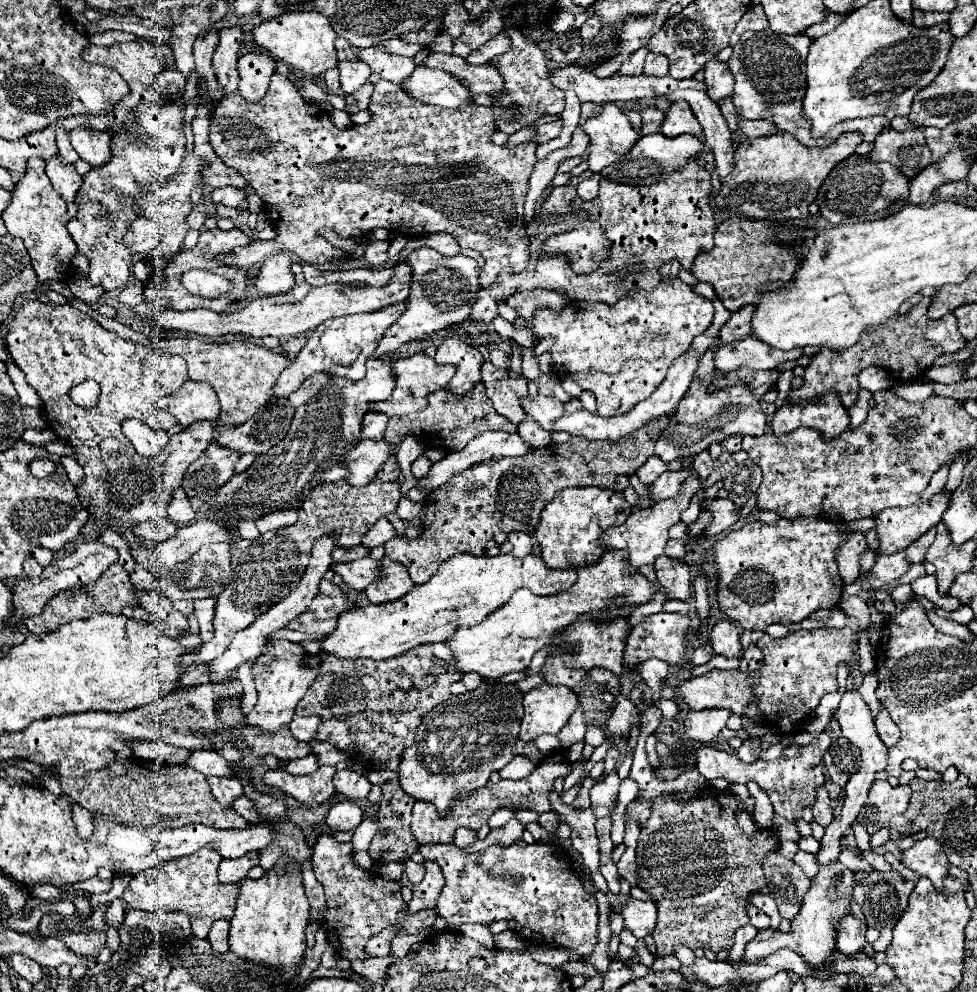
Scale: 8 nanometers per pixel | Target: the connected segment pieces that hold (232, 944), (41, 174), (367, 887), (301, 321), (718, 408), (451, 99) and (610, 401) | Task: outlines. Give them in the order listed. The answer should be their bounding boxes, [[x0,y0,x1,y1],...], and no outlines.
[[229,856,309,976],[1,158,77,284],[313,836,437,962],[149,262,411,338],[655,382,767,462],[401,66,471,108],[529,278,713,416]]

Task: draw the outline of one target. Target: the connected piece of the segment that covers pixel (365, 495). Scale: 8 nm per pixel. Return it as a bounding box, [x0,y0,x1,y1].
[181,478,399,670]

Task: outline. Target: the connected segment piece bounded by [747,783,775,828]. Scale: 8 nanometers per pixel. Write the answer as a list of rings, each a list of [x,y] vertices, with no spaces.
[[[748,783],[747,788],[749,791],[749,794],[753,796],[755,799],[755,808],[754,808],[754,820],[756,825],[759,828],[770,828],[772,827],[772,820],[774,817],[774,809],[773,806],[769,800],[769,797],[757,783]]]

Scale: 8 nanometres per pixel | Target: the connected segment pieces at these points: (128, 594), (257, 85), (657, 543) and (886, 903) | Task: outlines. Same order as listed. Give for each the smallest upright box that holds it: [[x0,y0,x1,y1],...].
[[23,564,137,634],[239,54,277,102],[601,476,703,568],[861,872,915,928]]

